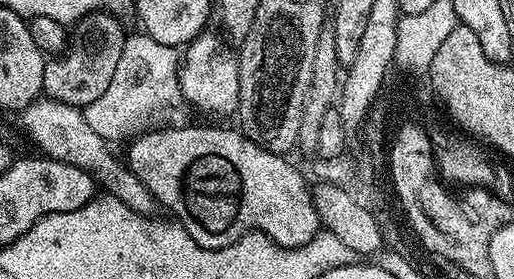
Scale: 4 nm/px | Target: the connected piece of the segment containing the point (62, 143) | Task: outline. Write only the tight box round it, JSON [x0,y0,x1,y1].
[17,96,159,217]

